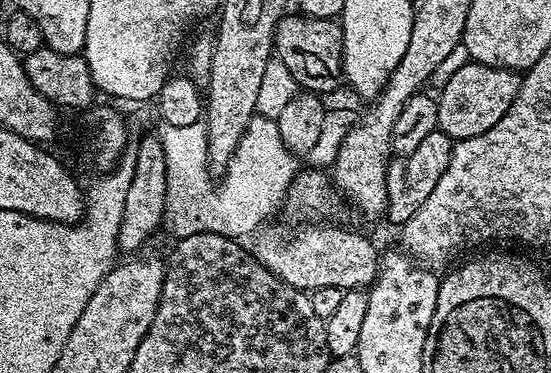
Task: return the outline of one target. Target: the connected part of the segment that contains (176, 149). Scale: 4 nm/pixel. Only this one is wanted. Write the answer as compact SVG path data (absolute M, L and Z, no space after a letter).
M258 113L251 118L233 157L222 172L219 192L211 188L206 122L193 125L163 123L160 128L157 134L165 149L167 170L167 200L163 217L166 226L171 226L176 240L193 237L197 233L217 233L221 237L242 240L242 235L258 232L288 198L291 182L297 174L297 159L285 141L281 141L279 124L274 118Z

